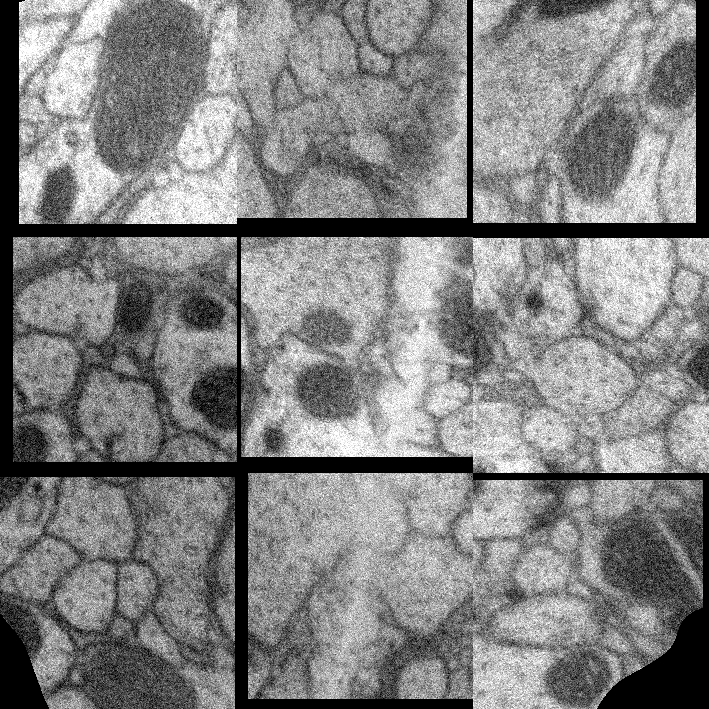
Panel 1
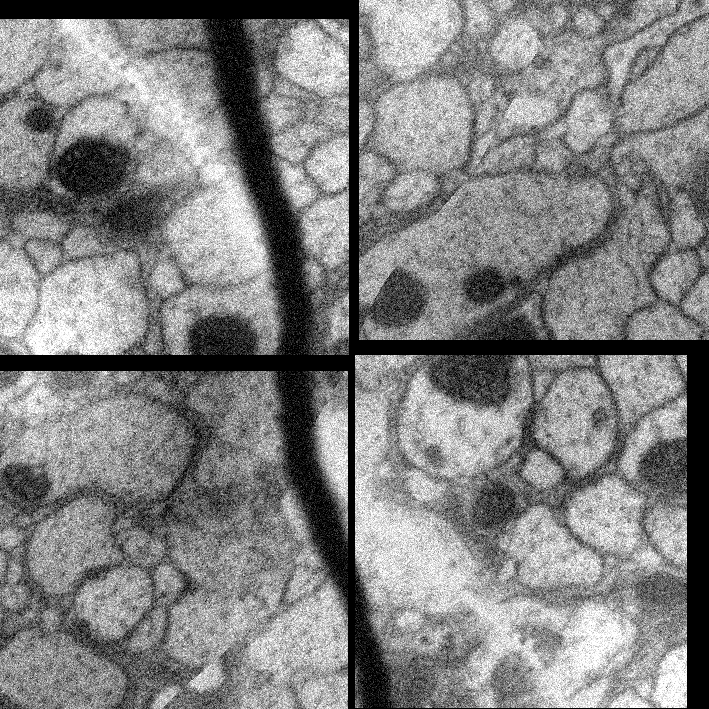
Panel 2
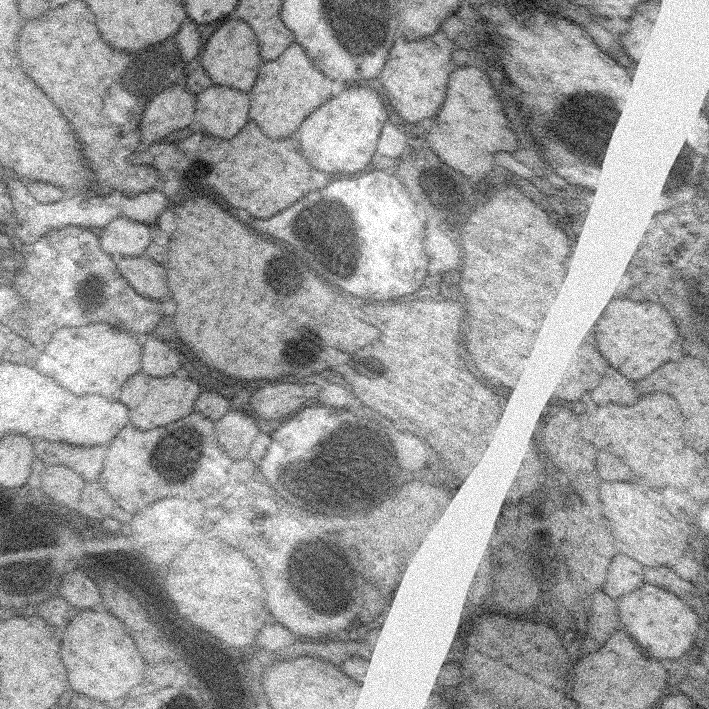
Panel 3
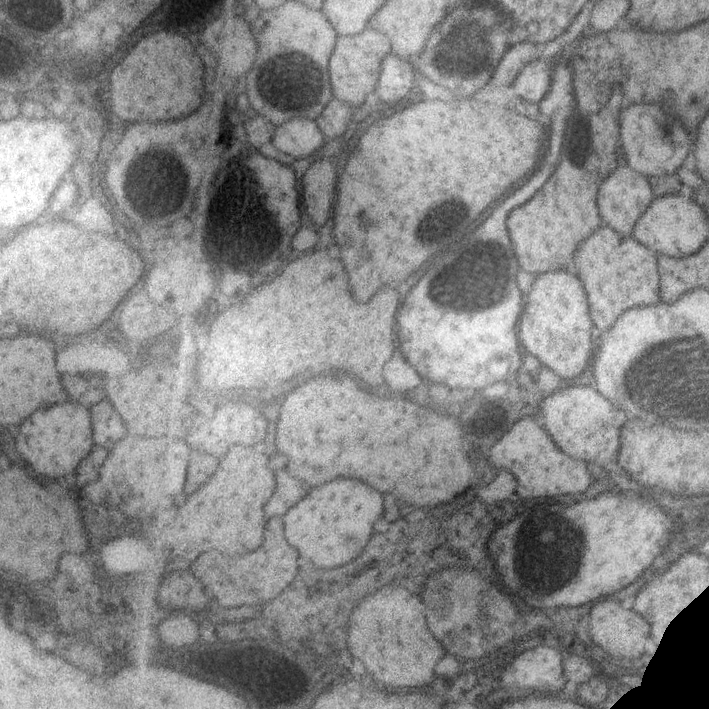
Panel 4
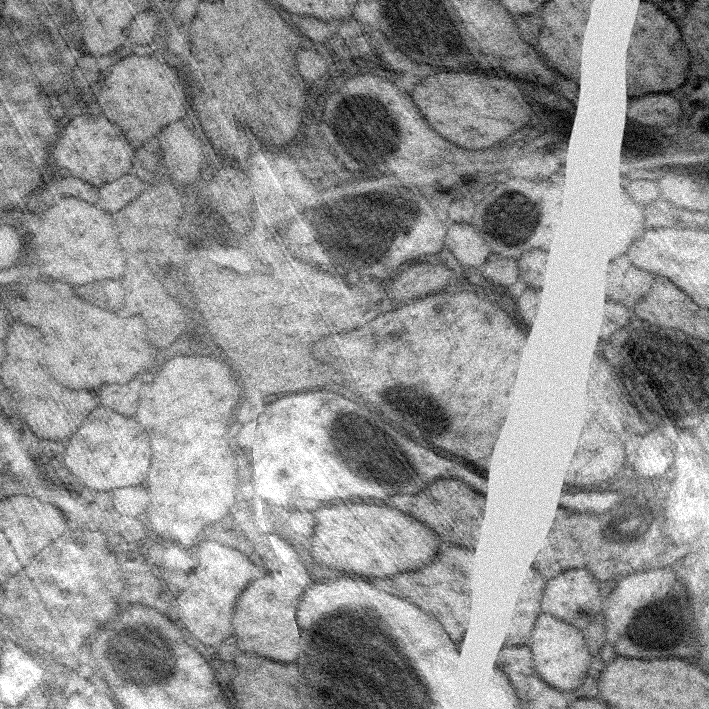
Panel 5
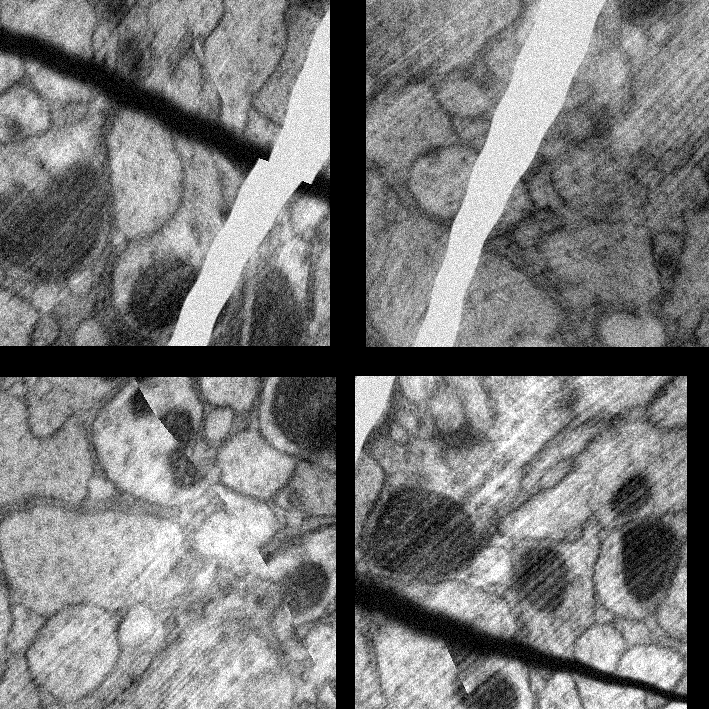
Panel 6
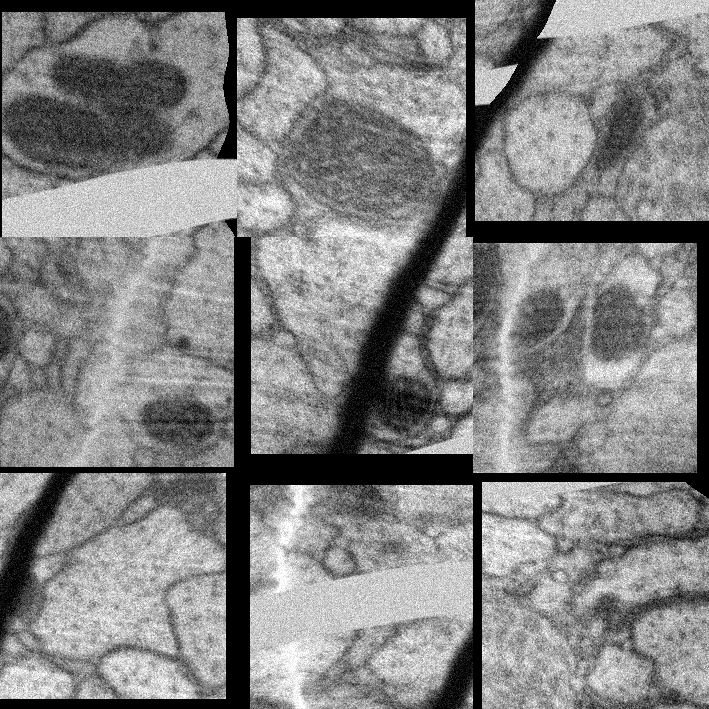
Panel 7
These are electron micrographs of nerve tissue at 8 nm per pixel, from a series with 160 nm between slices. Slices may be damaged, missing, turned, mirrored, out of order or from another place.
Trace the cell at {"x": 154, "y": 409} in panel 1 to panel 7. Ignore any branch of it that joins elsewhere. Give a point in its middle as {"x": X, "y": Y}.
{"x": 469, "y": 334}

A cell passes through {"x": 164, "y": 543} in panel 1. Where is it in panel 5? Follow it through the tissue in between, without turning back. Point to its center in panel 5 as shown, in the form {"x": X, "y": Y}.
{"x": 458, "y": 517}

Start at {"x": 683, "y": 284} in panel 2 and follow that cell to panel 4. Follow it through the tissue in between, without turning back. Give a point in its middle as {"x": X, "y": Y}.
{"x": 624, "y": 198}

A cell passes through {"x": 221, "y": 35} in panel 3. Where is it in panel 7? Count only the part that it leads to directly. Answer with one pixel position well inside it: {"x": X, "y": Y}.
{"x": 32, "y": 687}

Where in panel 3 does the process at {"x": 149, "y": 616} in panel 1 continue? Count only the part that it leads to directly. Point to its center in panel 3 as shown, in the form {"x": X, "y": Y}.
{"x": 173, "y": 107}

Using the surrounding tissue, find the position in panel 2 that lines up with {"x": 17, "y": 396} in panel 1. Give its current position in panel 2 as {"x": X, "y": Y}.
{"x": 658, "y": 518}

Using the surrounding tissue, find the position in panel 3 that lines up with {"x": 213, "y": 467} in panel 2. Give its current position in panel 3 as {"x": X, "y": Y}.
{"x": 516, "y": 583}

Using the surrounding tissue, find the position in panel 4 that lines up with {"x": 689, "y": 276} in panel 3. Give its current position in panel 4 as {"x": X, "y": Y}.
{"x": 387, "y": 580}

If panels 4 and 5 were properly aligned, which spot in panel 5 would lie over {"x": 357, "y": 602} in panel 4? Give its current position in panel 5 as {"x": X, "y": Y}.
{"x": 38, "y": 501}

